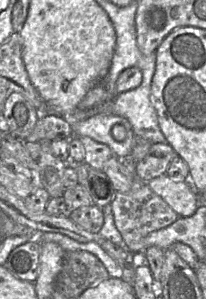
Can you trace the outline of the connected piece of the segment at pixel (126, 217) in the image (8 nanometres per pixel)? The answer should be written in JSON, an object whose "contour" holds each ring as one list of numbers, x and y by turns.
{"contour":[[135,179,130,191,116,192,110,204,114,216,115,225,122,236,125,247,133,254,143,254,139,252,143,250,142,239,144,237,146,237,149,233,153,231,171,225,179,217,177,213,159,195,157,195,150,189,148,183,139,179]]}

